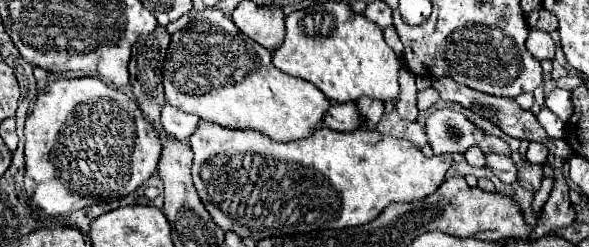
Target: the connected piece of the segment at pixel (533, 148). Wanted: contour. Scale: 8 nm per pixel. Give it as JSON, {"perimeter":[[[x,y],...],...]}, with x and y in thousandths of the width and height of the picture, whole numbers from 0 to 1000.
{"perimeter":[[[900,579],[893,636],[896,636],[896,652],[900,652],[900,660],[927,660],[930,603],[927,603],[927,595],[920,595],[920,587],[913,587],[913,579]]]}

